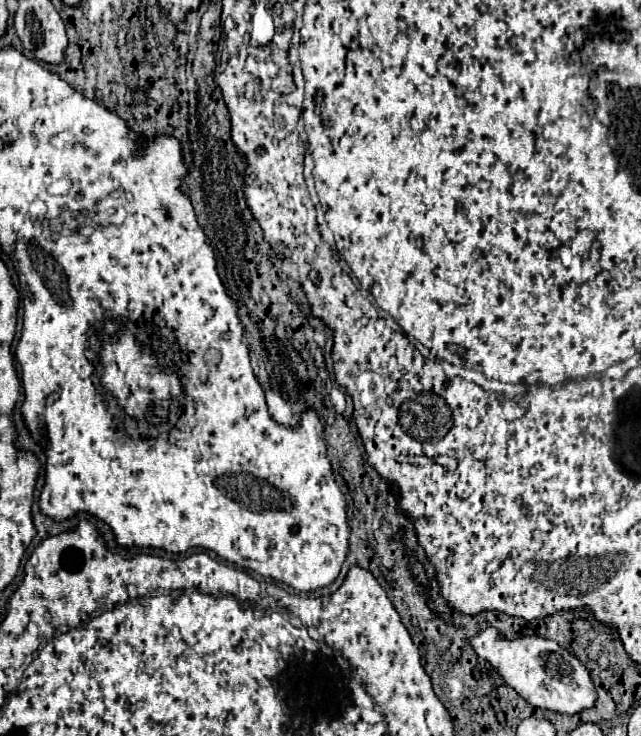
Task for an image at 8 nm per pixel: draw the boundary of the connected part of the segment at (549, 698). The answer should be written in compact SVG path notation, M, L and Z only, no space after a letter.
M488 627L472 637L470 643L478 657L492 663L504 681L534 707L550 709L562 715L578 715L580 711L594 707L598 699L590 671L556 641L542 637L522 637L508 641L500 637L494 627Z

